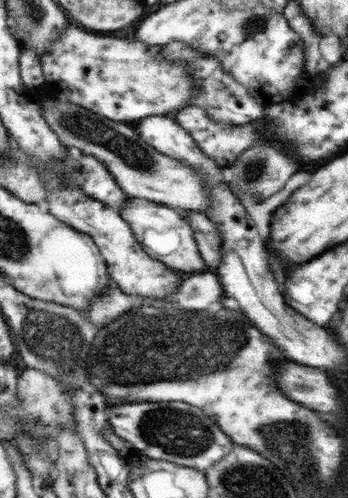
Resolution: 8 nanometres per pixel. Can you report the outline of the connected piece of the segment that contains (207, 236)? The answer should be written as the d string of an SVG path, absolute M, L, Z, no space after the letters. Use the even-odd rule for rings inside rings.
M180 210L179 212L191 221L192 229L195 230L196 243L200 255L206 260L207 269L216 270L223 256L223 243L216 229L217 224L204 213L192 212L192 210Z

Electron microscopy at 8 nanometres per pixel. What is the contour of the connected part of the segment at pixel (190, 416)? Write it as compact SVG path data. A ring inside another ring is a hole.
M180 401L116 403L108 406L107 412L107 422L114 432L130 442L134 450L153 459L204 471L237 446L206 411Z

